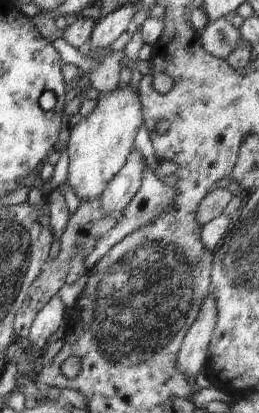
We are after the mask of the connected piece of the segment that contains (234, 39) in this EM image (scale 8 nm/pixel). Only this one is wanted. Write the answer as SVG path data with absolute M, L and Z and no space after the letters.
M225 16L210 22L200 34L200 39L205 51L213 57L226 60L243 38L239 29L231 24L230 17Z

